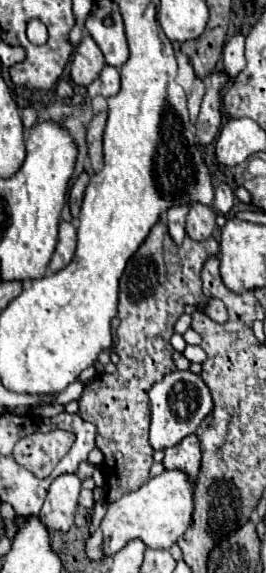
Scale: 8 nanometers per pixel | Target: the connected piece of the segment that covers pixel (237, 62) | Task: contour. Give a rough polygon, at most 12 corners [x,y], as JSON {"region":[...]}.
{"region":[[244,36],[224,46],[224,68],[234,78],[244,66]]}

